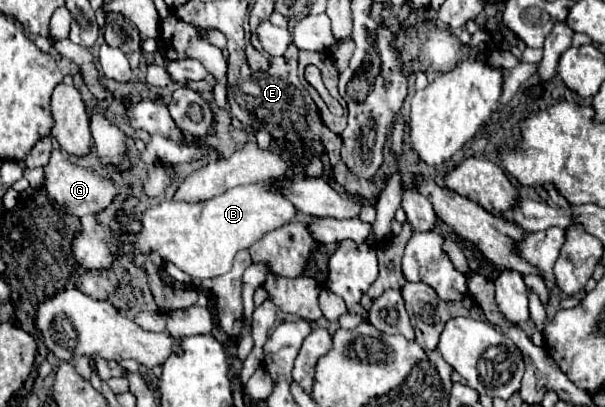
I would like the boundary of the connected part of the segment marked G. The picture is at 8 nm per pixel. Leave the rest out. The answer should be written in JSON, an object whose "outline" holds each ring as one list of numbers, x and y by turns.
{"outline":[[53,150,51,152,51,160,45,166,45,174,47,174,45,176,45,188,47,188,49,196,53,200,57,200,69,214,79,216,79,218,81,216,87,216,87,214,99,214,119,194,115,180,103,178,95,170,89,170,89,168,83,168,83,166,77,166,77,164,71,164,67,160,67,156,63,156,61,150]]}

